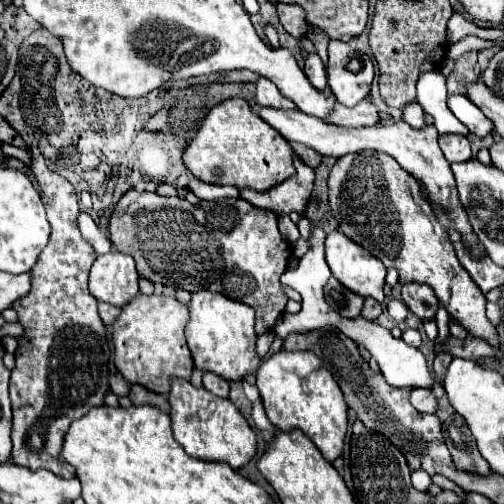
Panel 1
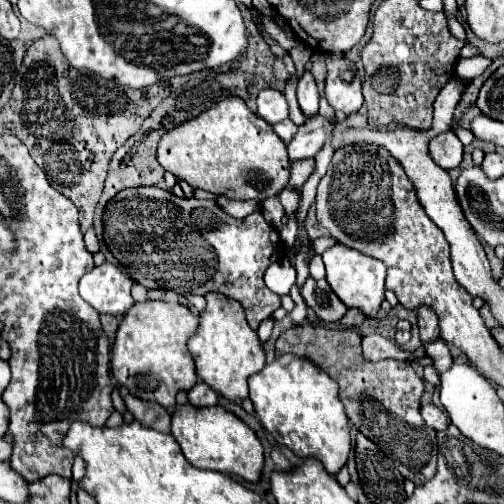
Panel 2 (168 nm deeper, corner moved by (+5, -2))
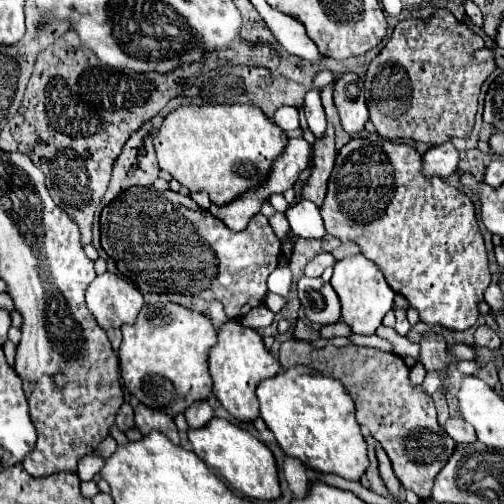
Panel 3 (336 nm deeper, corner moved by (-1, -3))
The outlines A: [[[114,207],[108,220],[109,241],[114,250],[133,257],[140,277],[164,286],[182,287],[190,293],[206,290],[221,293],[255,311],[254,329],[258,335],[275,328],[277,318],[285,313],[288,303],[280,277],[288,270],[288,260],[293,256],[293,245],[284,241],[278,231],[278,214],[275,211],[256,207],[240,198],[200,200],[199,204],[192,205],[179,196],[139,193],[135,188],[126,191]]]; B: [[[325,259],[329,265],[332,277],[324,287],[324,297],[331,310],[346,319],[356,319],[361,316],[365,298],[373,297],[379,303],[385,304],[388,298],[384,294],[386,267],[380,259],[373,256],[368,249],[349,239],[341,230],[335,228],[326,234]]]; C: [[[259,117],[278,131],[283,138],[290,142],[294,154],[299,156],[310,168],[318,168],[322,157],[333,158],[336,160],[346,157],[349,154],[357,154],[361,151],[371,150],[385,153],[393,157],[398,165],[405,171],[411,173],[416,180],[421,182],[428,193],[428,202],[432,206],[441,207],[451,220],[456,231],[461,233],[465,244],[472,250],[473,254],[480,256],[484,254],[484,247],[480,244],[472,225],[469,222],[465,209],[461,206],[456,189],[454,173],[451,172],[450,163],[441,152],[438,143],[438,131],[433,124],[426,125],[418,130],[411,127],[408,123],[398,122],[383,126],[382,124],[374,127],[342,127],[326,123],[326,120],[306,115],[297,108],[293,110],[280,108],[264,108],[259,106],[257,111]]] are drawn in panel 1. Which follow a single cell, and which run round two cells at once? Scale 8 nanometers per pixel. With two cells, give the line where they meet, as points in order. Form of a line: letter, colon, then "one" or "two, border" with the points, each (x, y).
A: one
B: two, border (332, 277), (334, 276), (352, 292), (356, 292), (364, 298)
C: two, border (291, 143), (306, 144), (322, 156)

